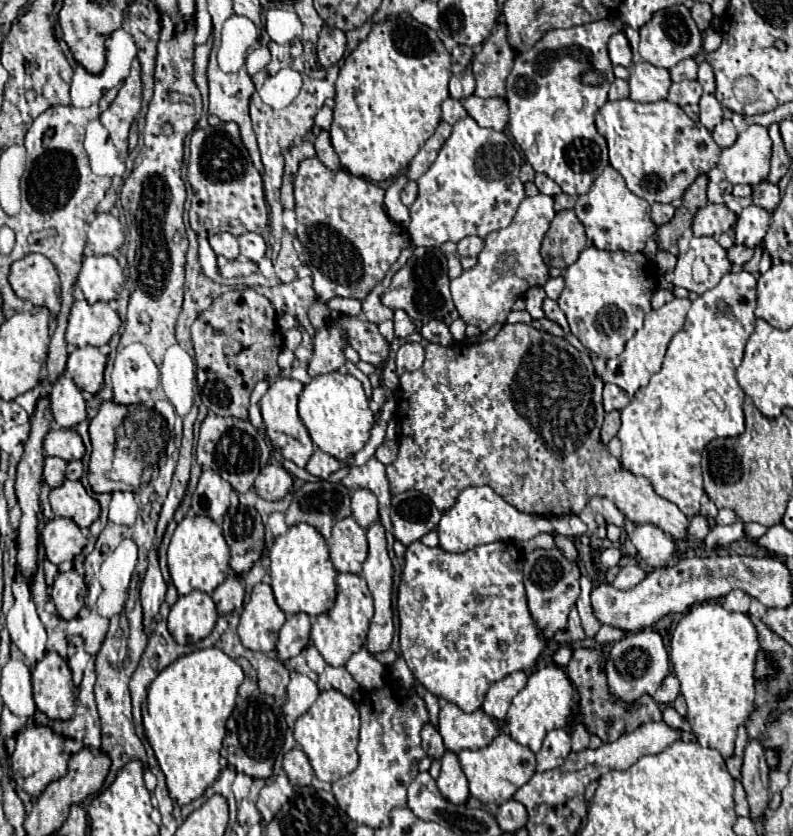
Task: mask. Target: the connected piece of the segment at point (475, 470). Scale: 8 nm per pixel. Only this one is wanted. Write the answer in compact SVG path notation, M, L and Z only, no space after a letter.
M514 323L514 325L504 325L500 329L500 333L494 339L488 339L484 343L462 343L462 345L436 345L436 343L428 343L426 345L426 359L424 365L418 371L412 373L404 373L400 377L400 397L398 397L398 409L402 409L402 413L406 415L408 423L410 423L410 431L408 435L400 437L400 453L396 457L394 463L390 463L386 467L388 479L390 479L390 493L398 495L410 489L416 489L424 495L428 495L432 499L432 503L440 509L446 511L454 505L458 493L470 485L488 485L492 487L504 501L508 501L510 505L514 505L516 509L524 511L524 513L532 513L532 515L544 515L544 517L562 517L562 515L578 515L586 503L590 501L590 497L598 495L598 497L606 497L610 499L620 513L634 525L656 525L660 531L664 531L666 535L670 535L676 541L682 541L688 537L688 517L670 501L662 499L660 495L654 493L652 485L648 483L648 479L644 477L636 477L630 471L626 471L622 467L622 463L612 457L606 449L606 445L600 441L600 427L602 427L602 419L604 419L604 407L602 407L602 379L596 375L592 361L588 357L588 353L580 353L578 349L574 349L564 337L554 337L548 335L544 331L538 331L526 323Z

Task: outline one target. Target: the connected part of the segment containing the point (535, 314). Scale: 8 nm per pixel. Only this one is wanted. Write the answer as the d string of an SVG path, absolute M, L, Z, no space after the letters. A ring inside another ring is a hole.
M532 287L528 289L528 293L524 295L524 303L526 303L526 311L532 315L532 319L542 319L544 311L542 311L542 301L544 301L546 293L542 287Z

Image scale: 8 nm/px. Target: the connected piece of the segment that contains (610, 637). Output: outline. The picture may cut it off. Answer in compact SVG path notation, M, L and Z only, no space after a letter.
M602 625L602 627L600 627L600 631L598 631L598 635L596 635L594 639L596 639L598 643L606 645L606 643L620 641L626 633L628 633L628 631L624 631L624 629L616 629L616 627L612 627L612 625Z

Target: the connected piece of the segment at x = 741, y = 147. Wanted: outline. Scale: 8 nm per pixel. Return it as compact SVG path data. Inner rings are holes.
M750 125L738 135L732 147L722 149L718 169L724 173L728 183L746 183L754 187L768 179L770 151L772 141L768 137L768 129L762 125Z

